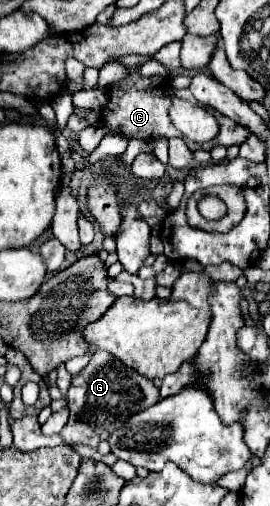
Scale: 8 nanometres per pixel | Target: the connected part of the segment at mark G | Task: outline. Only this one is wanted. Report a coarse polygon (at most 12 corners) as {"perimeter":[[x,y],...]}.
{"perimeter":[[106,351],[72,377],[60,437],[96,449],[158,401]]}

